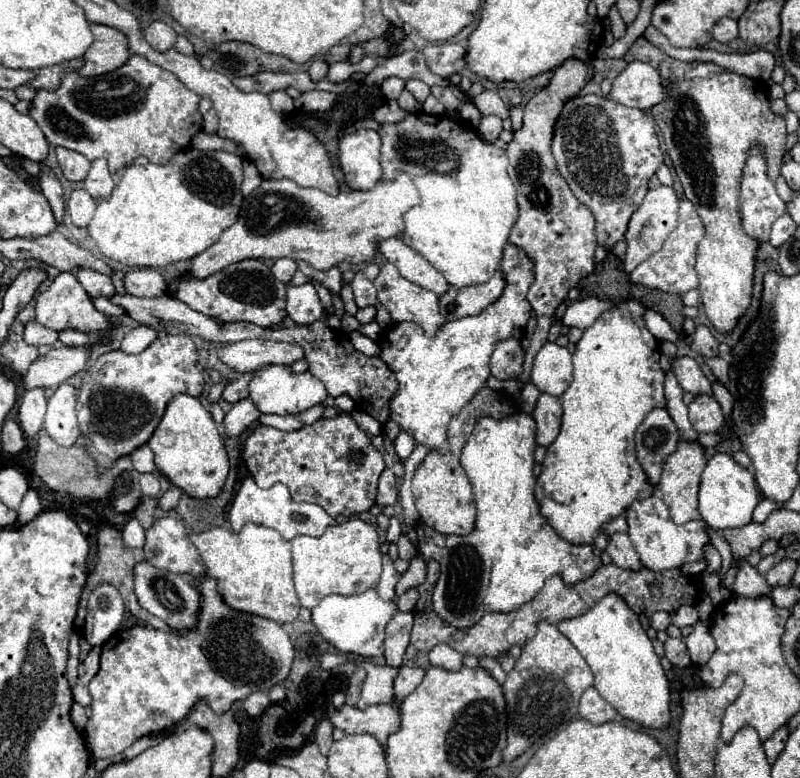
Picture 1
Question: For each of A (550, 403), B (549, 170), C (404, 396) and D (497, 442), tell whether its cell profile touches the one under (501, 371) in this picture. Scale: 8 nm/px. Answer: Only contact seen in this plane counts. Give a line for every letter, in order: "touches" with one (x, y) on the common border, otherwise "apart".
A: apart
B: touches (522, 365)
C: touches (492, 354)
D: apart

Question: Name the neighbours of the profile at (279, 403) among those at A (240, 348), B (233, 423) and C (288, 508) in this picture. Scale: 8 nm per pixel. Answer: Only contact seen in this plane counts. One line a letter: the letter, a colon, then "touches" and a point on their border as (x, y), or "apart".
A: touches (271, 364)
B: touches (255, 404)
C: apart

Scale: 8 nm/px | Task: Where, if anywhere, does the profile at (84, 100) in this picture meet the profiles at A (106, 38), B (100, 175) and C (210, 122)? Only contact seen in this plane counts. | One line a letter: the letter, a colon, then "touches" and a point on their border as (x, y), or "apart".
A: touches (103, 73)
B: touches (106, 161)
C: touches (202, 122)

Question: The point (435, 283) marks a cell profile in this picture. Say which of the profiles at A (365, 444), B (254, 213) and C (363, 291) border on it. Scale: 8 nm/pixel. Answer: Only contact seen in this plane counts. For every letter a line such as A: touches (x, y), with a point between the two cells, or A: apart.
A: apart
B: touches (385, 239)
C: apart

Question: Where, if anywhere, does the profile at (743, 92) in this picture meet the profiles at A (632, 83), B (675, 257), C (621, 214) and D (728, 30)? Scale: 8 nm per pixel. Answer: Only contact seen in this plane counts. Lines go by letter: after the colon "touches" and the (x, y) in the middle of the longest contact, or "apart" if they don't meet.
A: touches (661, 78)
B: touches (700, 240)
C: touches (662, 146)
D: apart

